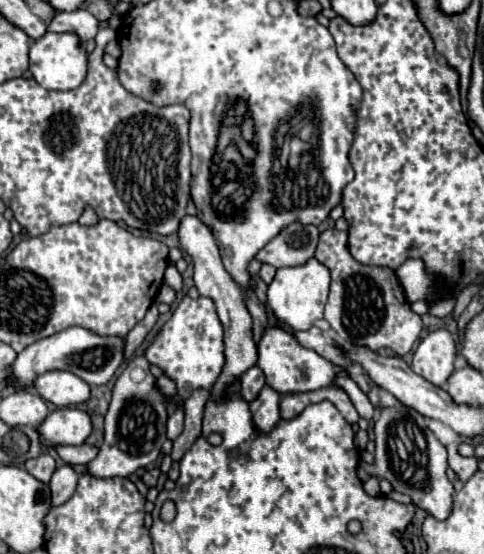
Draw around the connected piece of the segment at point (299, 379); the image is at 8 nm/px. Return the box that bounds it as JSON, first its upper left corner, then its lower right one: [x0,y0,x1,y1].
[258,326,370,394]

